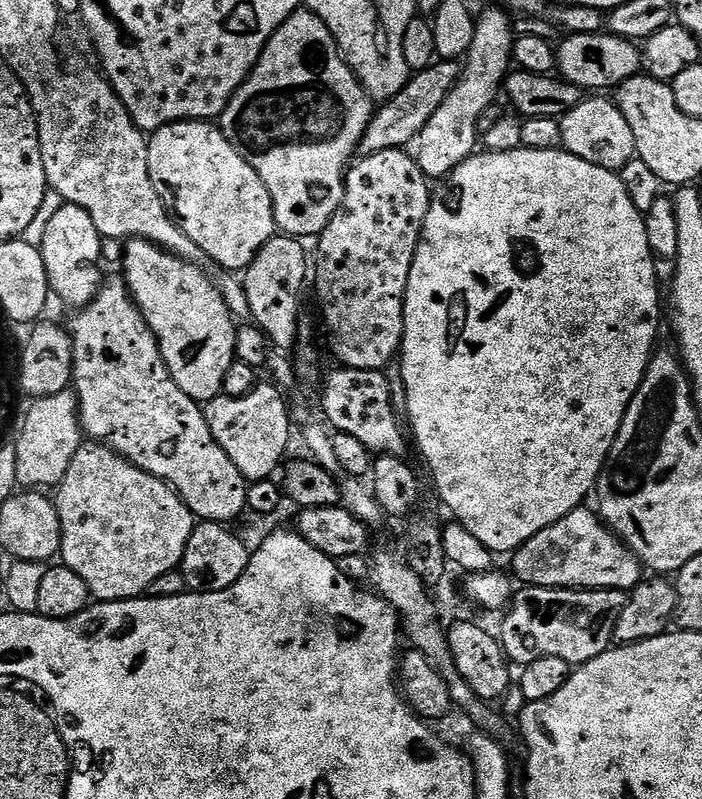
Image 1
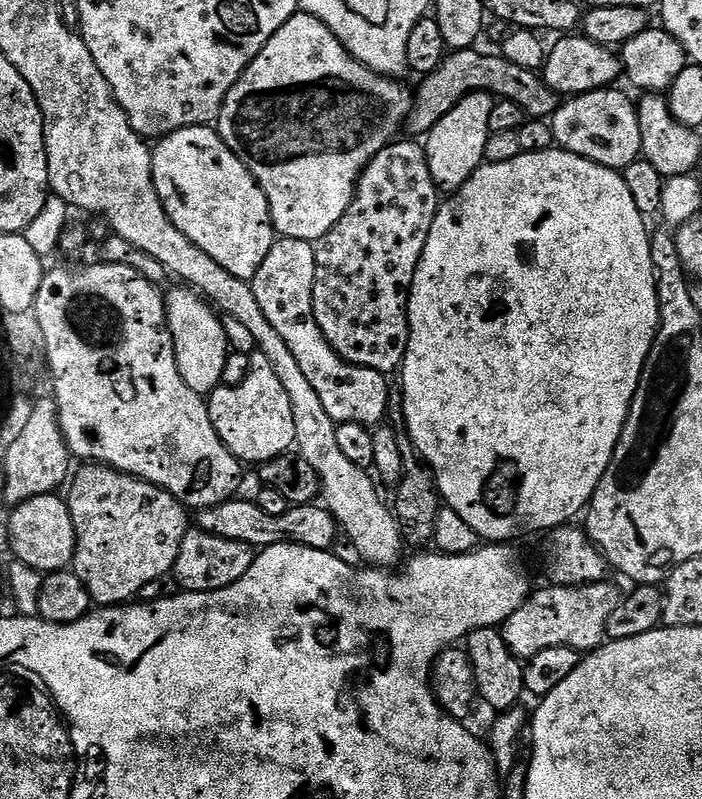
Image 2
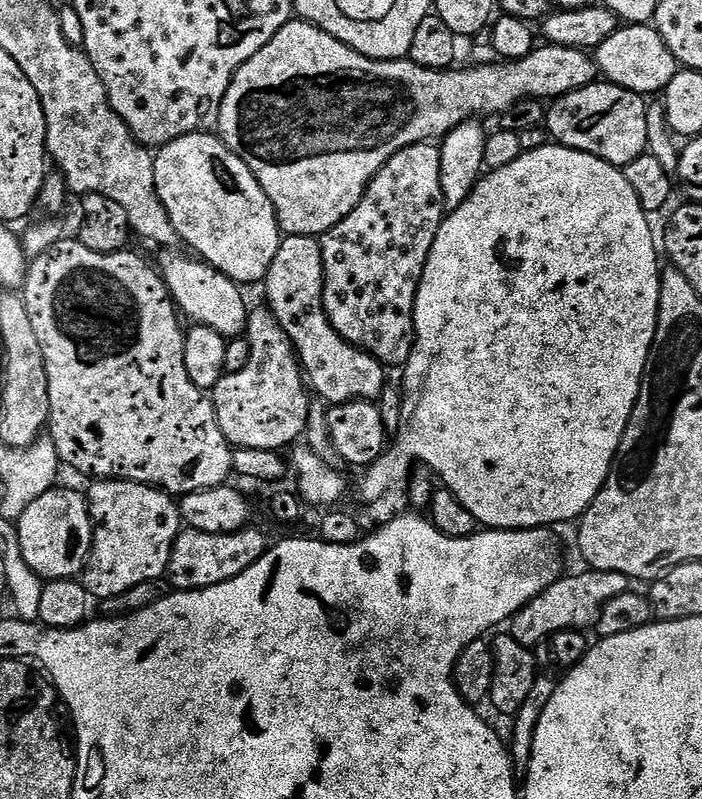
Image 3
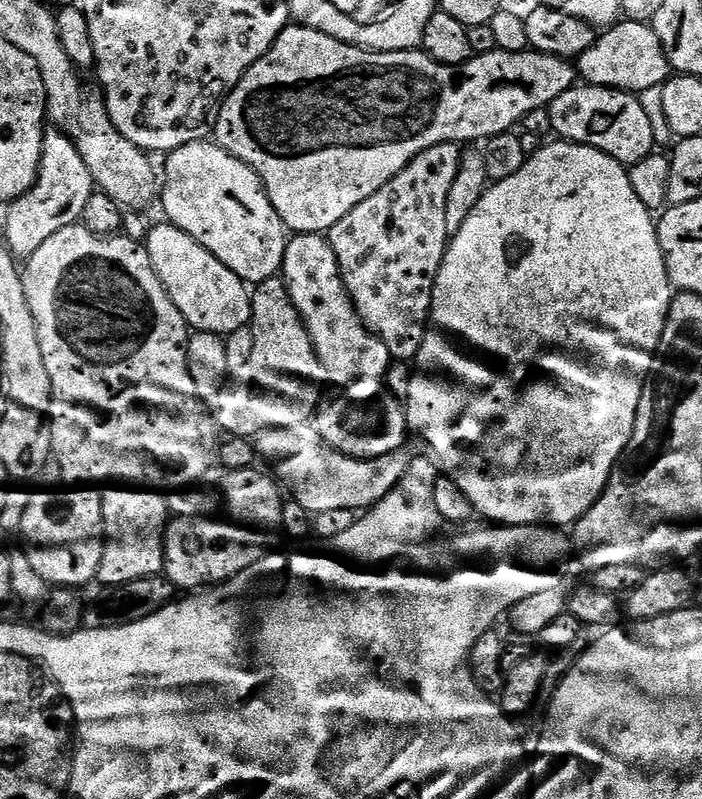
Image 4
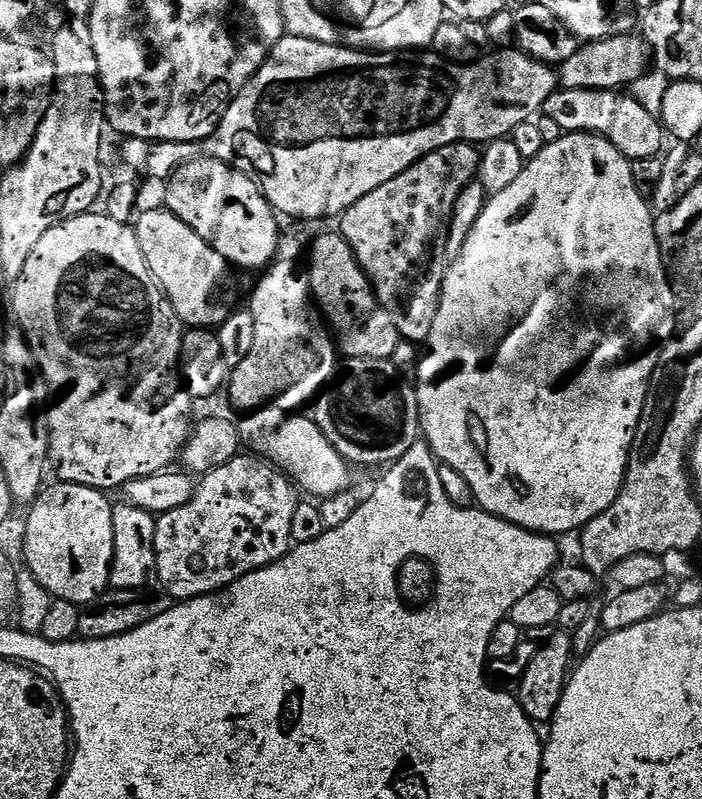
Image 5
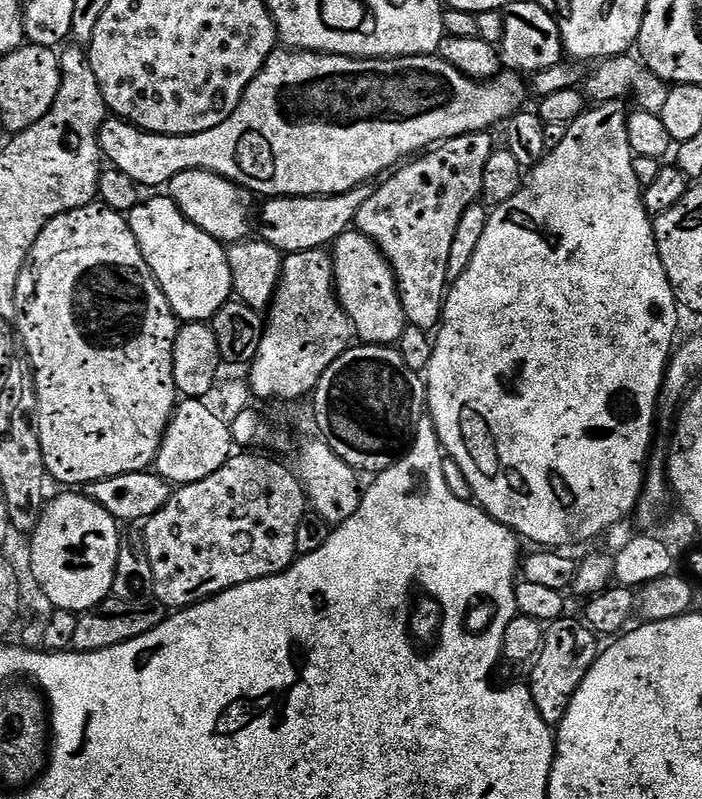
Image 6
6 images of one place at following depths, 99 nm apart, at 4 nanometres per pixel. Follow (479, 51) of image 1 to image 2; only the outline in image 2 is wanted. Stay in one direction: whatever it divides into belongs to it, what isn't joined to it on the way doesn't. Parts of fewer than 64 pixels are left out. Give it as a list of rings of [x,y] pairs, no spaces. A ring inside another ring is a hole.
[[[472,92],[464,96],[426,134],[423,141],[424,153],[430,162],[430,174],[441,193],[457,192],[469,178],[485,163],[486,142],[492,135],[490,130],[490,110],[494,103],[491,92]]]

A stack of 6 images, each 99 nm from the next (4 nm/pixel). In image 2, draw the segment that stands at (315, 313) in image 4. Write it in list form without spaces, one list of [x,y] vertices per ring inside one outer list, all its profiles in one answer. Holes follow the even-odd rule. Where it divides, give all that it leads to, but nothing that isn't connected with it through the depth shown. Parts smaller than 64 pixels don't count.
[[[277,239],[272,245],[266,262],[258,266],[258,274],[251,280],[254,298],[269,320],[270,326],[290,346],[298,366],[304,371],[310,386],[318,394],[326,414],[337,424],[358,422],[376,426],[387,417],[389,377],[366,366],[354,366],[346,362],[326,342],[318,322],[314,318],[314,282],[316,281],[316,249],[306,240]]]

